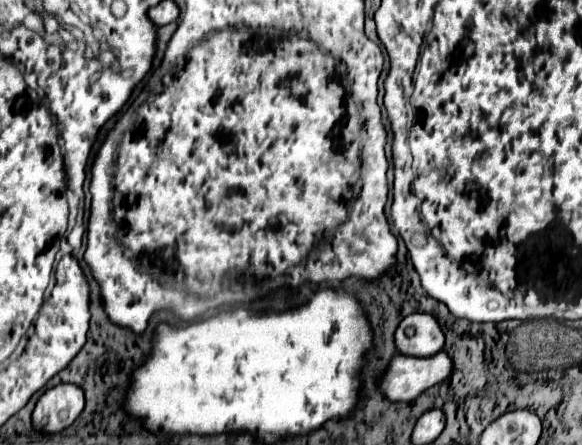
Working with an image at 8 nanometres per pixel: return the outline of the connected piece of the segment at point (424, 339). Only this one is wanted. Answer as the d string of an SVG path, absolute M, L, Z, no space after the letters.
M412 313L400 321L394 343L402 355L428 357L444 347L444 333L432 315Z

